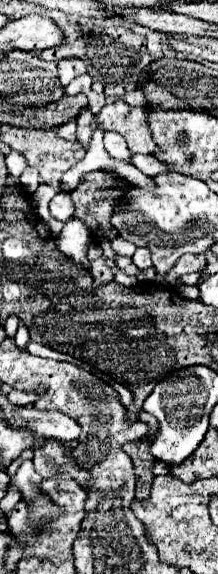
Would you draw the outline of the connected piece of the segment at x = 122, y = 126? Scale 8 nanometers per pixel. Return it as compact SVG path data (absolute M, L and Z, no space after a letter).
M123 99L109 103L97 115L97 123L105 131L117 131L125 137L131 153L157 153L157 143L153 141L151 129L147 125L147 107L131 107Z

